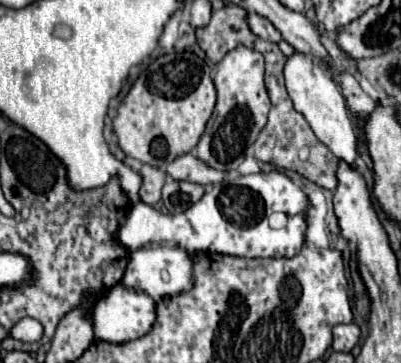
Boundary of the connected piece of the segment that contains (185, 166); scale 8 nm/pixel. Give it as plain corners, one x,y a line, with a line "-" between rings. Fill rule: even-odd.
193,154
177,156
171,164
167,164
167,174
175,180
187,180
187,182
195,182
201,186
217,184
225,178
225,172
207,168
207,164
203,164
203,160
199,160

